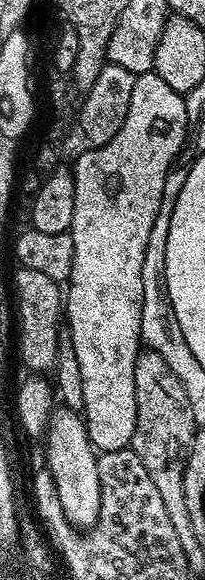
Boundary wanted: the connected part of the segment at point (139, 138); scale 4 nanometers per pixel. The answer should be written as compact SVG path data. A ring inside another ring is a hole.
M154 71L143 72L137 76L135 90L131 94L131 106L127 109L127 118L123 121L123 127L119 134L111 138L98 148L89 146L85 153L77 160L77 165L72 165L71 171L75 182L75 218L71 218L69 231L73 234L75 242L75 258L71 266L71 274L67 281L67 291L63 296L63 316L67 321L67 330L71 334L71 342L75 346L75 358L79 358L79 371L83 374L83 419L87 426L89 441L93 443L98 453L114 452L130 447L135 434L135 362L137 353L142 351L141 339L141 315L143 314L143 254L147 250L147 234L151 234L151 226L155 226L155 214L159 214L159 202L163 198L163 182L167 178L169 169L174 167L176 156L182 155L187 144L189 131L189 119L185 109L185 96L182 93L171 90L163 78L159 78Z

